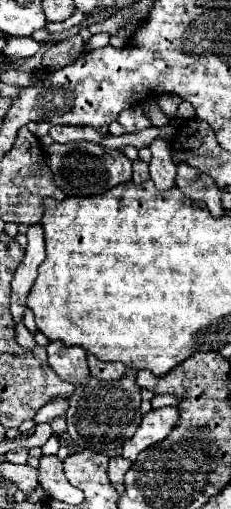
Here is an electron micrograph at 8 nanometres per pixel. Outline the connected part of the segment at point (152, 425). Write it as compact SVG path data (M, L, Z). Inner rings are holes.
M163 407L163 409L151 409L147 415L143 415L143 421L135 435L123 445L123 457L135 461L135 453L159 443L169 435L169 431L175 427L179 419L177 407Z

